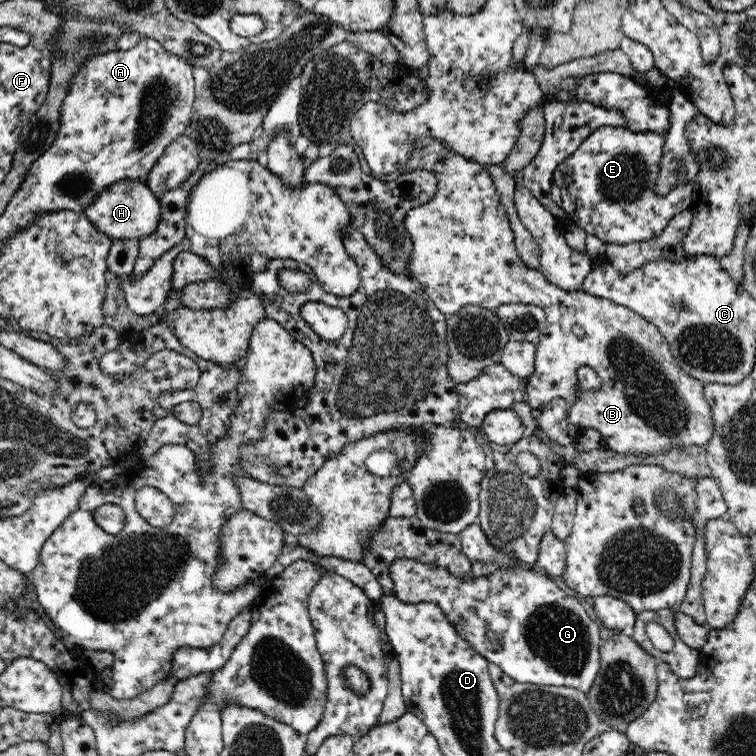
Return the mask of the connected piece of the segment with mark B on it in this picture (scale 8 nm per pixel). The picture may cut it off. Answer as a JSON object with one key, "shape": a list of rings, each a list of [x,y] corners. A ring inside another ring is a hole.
{"shape":[[[452,153],[451,156],[444,158],[443,168],[444,172],[440,174],[437,191],[432,197],[432,200],[429,200],[426,204],[420,205],[419,207],[413,208],[404,215],[404,229],[408,231],[408,235],[410,235],[410,239],[412,239],[412,245],[414,245],[414,248],[412,248],[412,256],[410,256],[410,264],[408,264],[408,273],[410,273],[410,277],[414,281],[419,283],[424,293],[430,297],[434,305],[445,315],[451,315],[454,311],[458,311],[461,307],[466,305],[478,306],[492,311],[498,309],[502,304],[532,304],[542,308],[542,311],[544,311],[547,316],[547,326],[549,330],[546,330],[544,334],[540,335],[535,344],[535,372],[532,372],[532,376],[523,381],[521,385],[520,396],[525,397],[527,406],[529,406],[530,409],[543,409],[553,398],[560,397],[568,399],[568,401],[570,401],[570,423],[580,430],[595,428],[602,435],[603,448],[619,452],[620,454],[637,454],[638,456],[642,456],[642,454],[660,454],[660,452],[670,450],[670,448],[684,448],[684,446],[692,446],[692,444],[694,446],[706,447],[708,440],[712,438],[713,428],[711,408],[703,395],[705,382],[693,379],[692,376],[689,376],[678,367],[675,358],[672,356],[671,348],[665,336],[658,330],[658,327],[638,313],[624,306],[612,303],[612,300],[602,299],[582,290],[576,292],[564,291],[563,288],[559,288],[559,286],[548,282],[548,279],[544,277],[539,270],[529,268],[521,260],[520,254],[515,246],[515,237],[512,228],[510,228],[507,212],[501,203],[500,195],[496,190],[496,185],[488,169],[484,168],[482,164],[460,156],[458,153]],[[582,366],[589,366],[598,373],[598,377],[601,379],[599,391],[588,391],[587,393],[574,395],[578,382],[576,373]]]}

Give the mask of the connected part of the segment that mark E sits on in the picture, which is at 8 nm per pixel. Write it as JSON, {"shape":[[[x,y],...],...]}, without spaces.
{"shape":[[[601,126],[596,128],[582,144],[567,156],[556,168],[557,173],[551,184],[560,187],[563,207],[574,214],[574,222],[586,234],[598,237],[608,244],[624,245],[639,241],[650,241],[662,234],[667,224],[692,202],[692,184],[680,182],[668,194],[658,195],[654,184],[658,180],[660,159],[663,153],[665,134],[655,132],[634,132],[622,126]]]}

